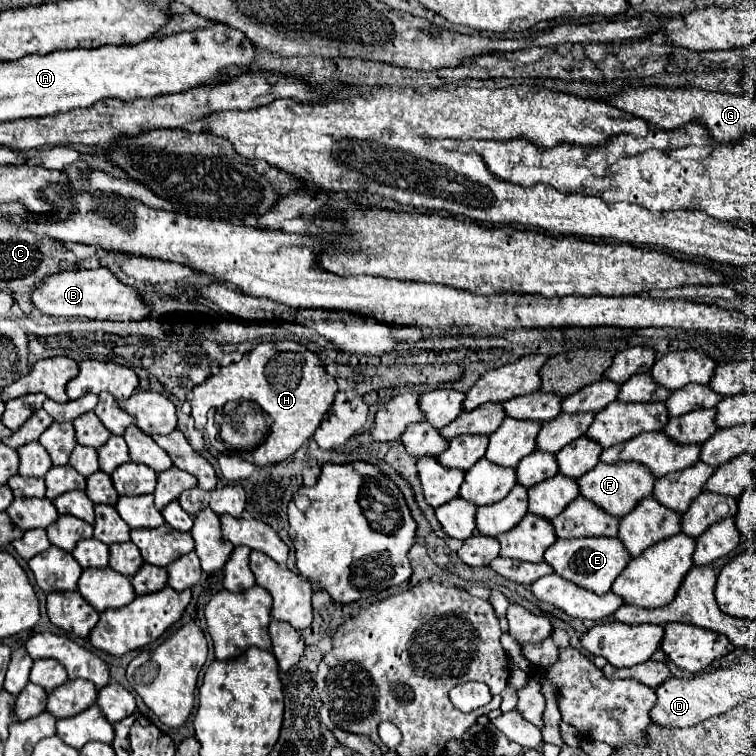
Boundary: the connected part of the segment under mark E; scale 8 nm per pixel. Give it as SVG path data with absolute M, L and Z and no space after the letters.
M595 537L595 539L557 539L543 555L545 563L553 567L553 571L567 579L569 583L575 583L587 591L593 591L597 595L603 595L611 589L615 577L627 567L629 553L625 551L623 543L617 537Z

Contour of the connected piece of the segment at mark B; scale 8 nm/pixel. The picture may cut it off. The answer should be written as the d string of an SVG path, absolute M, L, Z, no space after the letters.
M107 267L97 269L79 269L79 271L63 271L45 277L31 293L33 305L45 313L55 317L87 317L87 319L100 321L139 321L149 313L147 303L141 295L123 285Z

